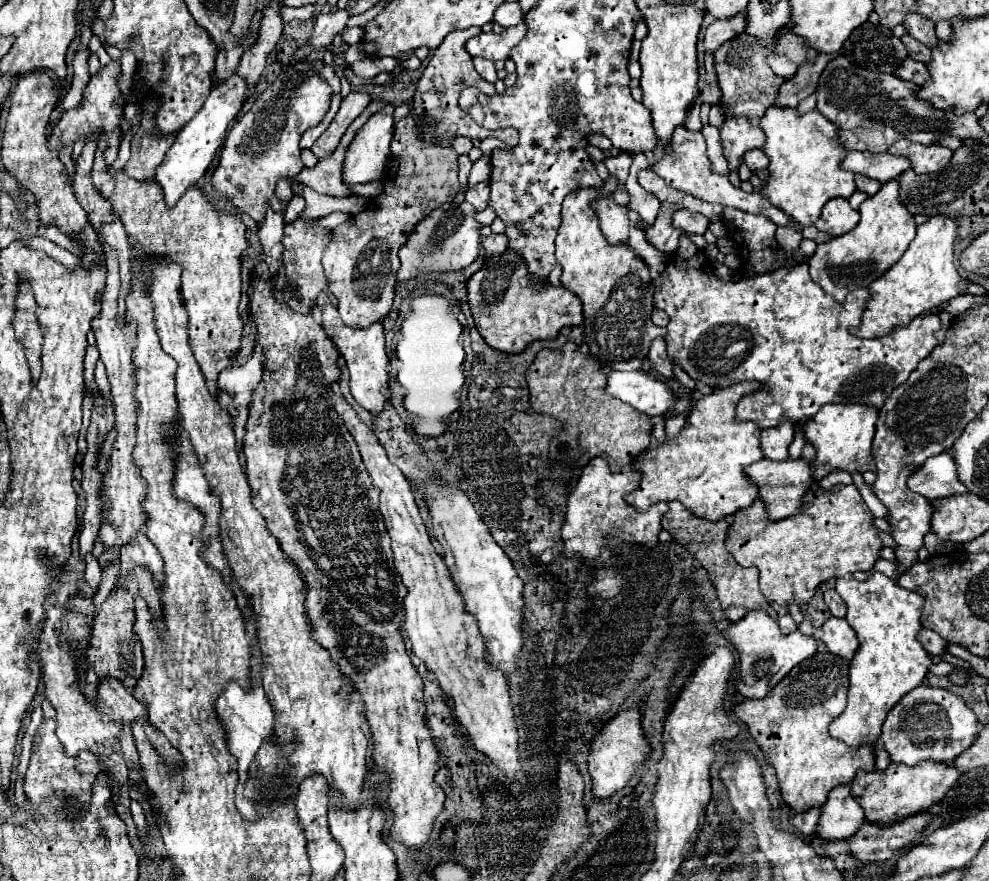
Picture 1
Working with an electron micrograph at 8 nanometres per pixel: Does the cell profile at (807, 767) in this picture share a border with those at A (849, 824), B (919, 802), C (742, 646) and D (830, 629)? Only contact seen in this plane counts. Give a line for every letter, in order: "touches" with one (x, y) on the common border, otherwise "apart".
A: touches (831, 791)
B: touches (858, 771)
C: touches (784, 676)
D: touches (833, 653)

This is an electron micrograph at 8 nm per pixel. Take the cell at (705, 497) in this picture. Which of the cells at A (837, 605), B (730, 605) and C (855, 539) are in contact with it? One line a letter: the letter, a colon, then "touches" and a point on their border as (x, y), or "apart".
A: apart
B: touches (692, 513)
C: touches (746, 506)

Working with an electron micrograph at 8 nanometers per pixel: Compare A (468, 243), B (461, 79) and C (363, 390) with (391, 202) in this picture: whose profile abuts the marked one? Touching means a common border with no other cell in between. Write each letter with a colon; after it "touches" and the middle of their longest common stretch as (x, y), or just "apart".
A: touches (409, 236)
B: touches (421, 134)
C: touches (351, 327)

